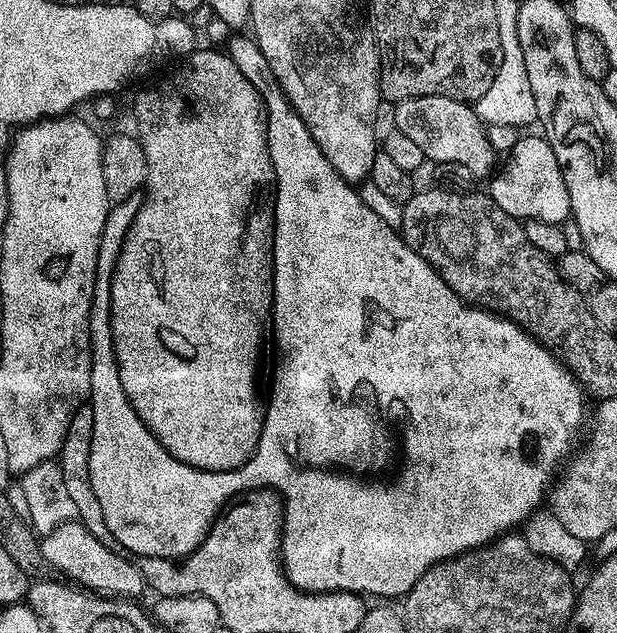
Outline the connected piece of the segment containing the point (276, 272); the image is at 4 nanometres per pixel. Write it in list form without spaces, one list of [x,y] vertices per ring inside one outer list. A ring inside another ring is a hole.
[[[233,34],[233,37],[231,37],[231,38],[230,38],[230,40],[229,40],[229,48],[228,48],[228,47],[227,47],[227,54],[228,54],[228,56],[229,56],[229,57],[230,57],[230,58],[231,58],[231,62],[235,62],[235,66],[239,66],[239,71],[241,71],[241,73],[243,73],[243,75],[244,75],[244,76],[245,76],[245,77],[246,77],[246,78],[247,78],[247,79],[249,79],[249,81],[250,81],[250,82],[251,82],[251,86],[255,86],[255,90],[256,90],[256,91],[257,91],[257,93],[259,93],[259,95],[260,95],[260,96],[261,96],[261,103],[262,103],[262,105],[263,105],[263,111],[264,111],[264,113],[265,113],[265,115],[266,115],[266,118],[265,118],[265,137],[266,137],[266,138],[267,138],[267,146],[268,146],[268,147],[269,147],[269,153],[270,153],[270,154],[271,154],[271,162],[272,162],[272,163],[273,163],[273,174],[274,174],[274,177],[275,177],[275,219],[274,219],[274,221],[273,221],[273,311],[272,311],[272,313],[271,313],[271,336],[274,336],[274,338],[275,338],[275,339],[277,339],[277,348],[278,348],[278,350],[279,350],[279,351],[281,351],[281,361],[279,361],[279,362],[278,362],[278,364],[277,364],[277,369],[275,369],[275,370],[274,370],[274,372],[273,372],[273,393],[271,393],[271,394],[270,394],[270,396],[269,396],[269,404],[268,404],[268,400],[267,400],[267,407],[266,407],[266,408],[265,408],[265,409],[264,409],[264,412],[263,412],[263,431],[262,431],[262,434],[261,434],[261,437],[260,437],[260,438],[259,438],[259,442],[258,442],[258,443],[257,443],[257,449],[255,449],[255,450],[254,450],[254,451],[253,451],[253,456],[252,456],[252,457],[251,457],[251,458],[250,458],[250,459],[249,459],[249,460],[248,460],[248,461],[247,461],[247,463],[245,463],[245,464],[244,464],[244,465],[243,465],[243,466],[239,466],[239,467],[238,467],[238,468],[236,468],[236,469],[235,469],[235,470],[231,470],[231,471],[230,471],[230,472],[204,472],[204,471],[203,471],[203,470],[199,470],[199,469],[198,469],[198,468],[192,468],[192,467],[191,467],[191,466],[187,466],[187,465],[186,465],[186,464],[184,464],[184,463],[183,463],[183,462],[179,462],[179,461],[178,461],[178,460],[177,460],[177,459],[176,459],[176,458],[175,458],[175,457],[174,457],[174,456],[173,456],[173,455],[171,455],[171,454],[170,454],[170,453],[169,453],[169,452],[168,452],[168,451],[167,451],[167,449],[166,449],[166,448],[164,448],[164,446],[163,446],[163,445],[162,445],[162,444],[160,444],[160,442],[159,442],[159,441],[157,441],[157,439],[156,439],[156,438],[155,438],[155,437],[153,437],[153,436],[152,436],[152,435],[151,435],[151,433],[149,433],[149,427],[147,427],[147,426],[146,426],[146,425],[145,425],[145,423],[144,423],[144,422],[143,422],[143,421],[141,421],[141,419],[139,419],[139,418],[138,418],[138,416],[137,416],[137,415],[136,415],[136,414],[135,414],[135,410],[134,410],[134,409],[133,409],[133,407],[131,407],[131,405],[130,405],[130,404],[129,404],[129,399],[128,399],[128,398],[127,398],[127,394],[126,394],[126,393],[125,393],[125,391],[124,391],[124,390],[123,390],[123,386],[122,386],[122,385],[121,385],[121,383],[120,383],[120,382],[119,382],[119,370],[118,370],[118,369],[117,369],[117,359],[116,359],[116,358],[115,358],[115,354],[114,354],[114,353],[113,353],[113,331],[112,331],[112,330],[111,330],[111,322],[110,322],[110,321],[109,321],[109,311],[110,311],[110,310],[111,310],[111,282],[112,282],[112,281],[113,281],[113,271],[114,271],[114,270],[115,270],[115,266],[116,266],[116,265],[117,265],[117,255],[119,255],[119,254],[120,254],[120,253],[121,253],[121,247],[122,247],[122,246],[123,246],[123,242],[124,242],[124,241],[125,241],[125,235],[126,235],[126,234],[127,234],[127,230],[128,230],[128,229],[129,229],[129,227],[130,227],[130,226],[131,226],[131,222],[132,222],[132,221],[133,221],[133,219],[134,219],[134,218],[135,218],[135,214],[137,214],[137,213],[138,213],[138,212],[139,212],[139,206],[140,206],[140,205],[141,205],[141,201],[142,201],[142,199],[143,199],[143,196],[142,196],[142,193],[141,193],[141,192],[140,192],[140,191],[135,191],[135,192],[132,192],[132,194],[130,194],[130,195],[129,195],[129,196],[128,196],[128,197],[127,197],[127,198],[123,198],[123,199],[122,199],[122,200],[119,200],[119,201],[116,201],[116,203],[114,203],[114,204],[113,204],[113,205],[112,205],[112,207],[110,207],[110,210],[109,210],[109,213],[108,213],[108,214],[107,214],[107,222],[106,222],[106,223],[105,223],[105,225],[104,225],[104,226],[103,226],[103,234],[102,234],[102,235],[101,235],[101,241],[100,241],[100,242],[99,242],[99,262],[98,262],[98,263],[97,263],[97,273],[96,273],[96,274],[95,274],[95,290],[94,290],[94,291],[93,291],[93,301],[92,301],[92,302],[91,302],[91,314],[90,314],[90,315],[89,315],[89,341],[90,341],[90,342],[91,342],[91,390],[90,390],[90,391],[89,391],[89,398],[88,398],[88,403],[89,403],[89,404],[90,404],[90,405],[91,405],[91,407],[92,407],[92,409],[93,409],[93,437],[92,437],[92,438],[91,438],[91,458],[90,458],[90,459],[89,459],[89,473],[90,473],[90,474],[91,474],[91,486],[92,486],[92,487],[93,487],[93,489],[94,489],[94,490],[95,490],[95,498],[99,498],[99,506],[103,506],[103,522],[107,522],[107,530],[111,530],[111,534],[112,534],[112,535],[113,535],[113,537],[115,537],[115,539],[117,539],[117,542],[118,542],[118,545],[120,545],[120,547],[121,547],[121,548],[122,548],[122,549],[124,549],[124,551],[125,551],[125,552],[126,552],[126,553],[129,553],[129,554],[132,554],[132,555],[133,555],[133,556],[134,556],[134,557],[139,557],[139,556],[158,556],[158,557],[159,557],[159,558],[163,558],[163,559],[164,559],[164,560],[175,560],[175,561],[180,561],[180,560],[181,560],[181,559],[182,559],[182,558],[184,558],[184,557],[186,557],[186,556],[189,556],[189,555],[191,555],[191,553],[193,553],[193,552],[194,552],[194,550],[195,550],[195,549],[197,549],[197,548],[200,548],[200,547],[201,547],[201,545],[202,545],[202,544],[204,544],[204,543],[205,543],[205,535],[206,535],[206,534],[208,534],[208,532],[209,532],[209,529],[210,529],[210,528],[212,528],[212,526],[213,526],[213,522],[214,522],[214,520],[216,520],[216,519],[217,519],[217,517],[218,517],[218,516],[220,516],[220,515],[221,515],[221,513],[222,513],[222,511],[223,511],[223,509],[224,509],[224,508],[225,508],[225,507],[226,507],[226,505],[228,505],[228,504],[229,504],[229,503],[230,503],[230,501],[232,501],[232,500],[233,500],[233,499],[234,499],[234,498],[237,498],[237,497],[240,497],[240,496],[241,496],[241,495],[242,495],[242,494],[244,494],[244,493],[246,493],[246,492],[248,492],[248,491],[250,491],[250,490],[252,490],[252,489],[254,489],[254,488],[272,488],[272,489],[274,489],[274,490],[276,490],[276,491],[277,491],[277,492],[278,492],[278,493],[280,493],[280,495],[281,495],[281,496],[282,496],[282,497],[283,497],[283,503],[284,503],[284,505],[285,505],[285,507],[286,507],[286,509],[288,509],[288,511],[289,511],[289,512],[290,512],[290,513],[293,513],[293,512],[301,512],[301,536],[293,536],[293,537],[291,537],[291,538],[290,538],[290,540],[289,540],[289,537],[288,537],[288,540],[287,540],[287,548],[288,548],[288,544],[289,544],[289,560],[288,560],[288,556],[287,556],[287,575],[288,575],[288,577],[289,577],[289,581],[291,581],[291,582],[292,582],[292,583],[293,583],[293,585],[294,585],[294,586],[295,586],[295,587],[296,587],[296,588],[299,588],[299,589],[301,589],[301,591],[302,591],[302,592],[355,592],[355,593],[358,593],[358,594],[366,594],[366,593],[365,593],[365,592],[370,592],[370,594],[371,594],[371,595],[373,595],[373,596],[398,596],[398,598],[401,598],[401,597],[404,597],[404,596],[405,596],[405,595],[406,595],[406,594],[407,594],[407,593],[409,593],[409,591],[411,591],[411,589],[412,589],[412,588],[415,588],[415,587],[418,587],[418,584],[419,584],[419,581],[420,581],[420,580],[421,580],[421,579],[422,579],[422,577],[424,577],[424,575],[425,575],[425,573],[426,573],[426,572],[428,572],[428,571],[430,571],[430,569],[432,569],[432,568],[433,568],[433,567],[434,567],[434,566],[437,566],[437,565],[440,565],[440,564],[441,564],[441,563],[442,563],[442,562],[444,562],[444,561],[447,561],[447,560],[450,560],[450,559],[452,559],[452,558],[453,558],[453,557],[455,557],[455,556],[458,556],[458,555],[460,555],[460,554],[461,554],[461,552],[463,552],[463,551],[468,551],[468,550],[469,550],[469,548],[471,548],[471,547],[480,547],[480,546],[481,546],[481,544],[483,544],[483,543],[488,543],[488,542],[489,542],[489,541],[490,541],[490,540],[493,540],[493,539],[496,539],[496,538],[497,538],[497,537],[500,537],[500,536],[501,536],[501,535],[502,535],[502,534],[505,534],[505,533],[508,533],[508,532],[509,532],[509,531],[510,531],[510,530],[513,530],[513,529],[516,529],[516,528],[513,528],[513,527],[515,527],[515,526],[516,526],[516,524],[517,524],[517,523],[518,523],[518,524],[517,524],[517,527],[518,527],[518,525],[520,525],[520,524],[521,524],[521,523],[522,523],[522,522],[523,522],[523,521],[525,521],[525,520],[527,520],[527,519],[528,519],[528,516],[529,516],[529,515],[530,515],[530,513],[532,513],[532,512],[533,512],[533,511],[534,511],[534,510],[535,510],[535,509],[536,509],[536,508],[537,508],[537,507],[538,507],[538,505],[540,505],[540,504],[537,504],[537,503],[539,503],[539,502],[540,502],[540,500],[541,500],[541,503],[542,503],[542,500],[543,500],[543,492],[542,492],[542,496],[541,496],[541,468],[540,468],[540,466],[539,466],[539,465],[537,465],[537,464],[532,464],[532,462],[531,462],[531,461],[529,461],[529,460],[528,460],[528,458],[527,458],[527,457],[525,457],[525,452],[524,452],[524,450],[523,450],[523,449],[521,449],[521,447],[523,447],[523,446],[524,446],[524,444],[525,444],[525,435],[527,435],[527,434],[528,434],[528,432],[530,432],[530,434],[531,434],[531,435],[533,435],[533,436],[534,436],[534,438],[535,438],[535,439],[537,439],[537,440],[545,440],[545,456],[546,456],[546,458],[547,458],[547,459],[549,459],[549,460],[553,460],[553,459],[555,459],[555,458],[556,458],[556,456],[557,456],[557,455],[559,455],[559,454],[560,454],[560,452],[561,452],[561,451],[563,451],[563,450],[564,450],[564,448],[565,448],[565,447],[567,447],[567,446],[568,446],[568,444],[569,444],[569,435],[571,435],[571,434],[572,434],[572,432],[573,432],[573,428],[577,428],[577,427],[579,427],[579,426],[580,426],[580,424],[581,424],[581,396],[582,396],[582,397],[583,397],[583,392],[582,392],[582,389],[581,389],[581,388],[580,388],[580,387],[579,387],[579,386],[578,386],[578,384],[577,384],[577,382],[576,382],[576,381],[575,381],[575,380],[574,380],[574,378],[573,378],[573,376],[572,376],[572,375],[570,375],[570,373],[569,373],[569,372],[568,372],[568,371],[567,371],[567,370],[566,370],[566,369],[565,369],[565,368],[564,368],[564,367],[563,367],[563,366],[562,366],[562,364],[561,364],[561,362],[560,362],[560,361],[559,361],[559,360],[557,360],[557,358],[556,358],[556,357],[555,357],[555,356],[554,356],[554,355],[553,355],[553,353],[551,353],[551,352],[549,352],[549,351],[548,351],[548,350],[546,350],[546,349],[545,349],[545,348],[544,348],[544,347],[543,347],[543,345],[541,345],[541,344],[540,344],[540,342],[539,342],[539,341],[538,341],[538,340],[534,340],[534,339],[533,339],[533,337],[532,337],[532,336],[530,336],[530,335],[529,335],[529,333],[528,333],[528,332],[525,332],[525,331],[524,331],[524,330],[522,330],[522,328],[520,328],[520,326],[519,326],[519,325],[517,325],[517,324],[514,324],[514,323],[513,323],[513,321],[512,321],[512,320],[506,320],[506,319],[504,319],[504,318],[502,318],[502,317],[501,317],[501,316],[500,316],[500,315],[497,315],[497,314],[494,314],[494,313],[491,313],[491,312],[486,312],[486,311],[485,311],[485,309],[483,309],[483,308],[475,308],[475,307],[472,307],[472,306],[470,306],[470,305],[468,305],[468,304],[466,304],[466,303],[465,303],[465,301],[464,301],[464,300],[462,300],[462,299],[461,299],[461,297],[459,297],[459,296],[457,296],[457,295],[456,295],[456,294],[455,294],[455,290],[451,290],[451,286],[447,286],[447,282],[443,282],[443,278],[442,278],[442,277],[441,277],[441,276],[440,276],[440,274],[438,274],[438,272],[436,272],[436,270],[434,270],[434,268],[432,268],[432,266],[430,266],[430,265],[429,265],[429,264],[428,264],[428,263],[427,263],[427,262],[426,262],[426,260],[424,260],[424,259],[423,259],[423,257],[422,257],[422,256],[420,256],[420,255],[419,255],[419,253],[417,253],[417,252],[416,252],[416,251],[415,251],[415,250],[411,250],[411,246],[407,246],[407,245],[406,245],[406,244],[405,244],[405,240],[404,240],[404,239],[403,239],[403,238],[402,238],[402,236],[401,236],[401,234],[400,234],[400,231],[398,231],[398,229],[395,229],[395,228],[392,228],[392,227],[391,227],[391,226],[387,226],[387,222],[383,222],[383,218],[379,218],[379,214],[374,214],[374,213],[373,213],[373,211],[372,211],[372,210],[370,210],[370,209],[369,209],[369,207],[367,207],[367,202],[363,202],[363,198],[362,198],[362,197],[361,197],[361,194],[360,194],[360,191],[358,191],[358,189],[357,189],[357,188],[356,188],[356,187],[354,187],[354,185],[353,185],[353,184],[352,184],[352,183],[350,183],[350,181],[348,181],[348,180],[344,180],[344,179],[343,179],[343,177],[342,177],[342,176],[341,176],[341,175],[339,175],[339,174],[338,174],[338,172],[337,172],[337,171],[336,171],[336,170],[335,170],[335,166],[331,166],[331,162],[327,162],[327,158],[326,158],[326,157],[325,157],[325,155],[324,155],[324,154],[323,154],[323,150],[319,150],[319,146],[318,146],[318,145],[317,145],[317,143],[316,143],[316,142],[315,142],[315,138],[311,138],[311,130],[307,130],[307,126],[306,126],[306,125],[305,125],[305,123],[304,123],[304,122],[303,122],[303,118],[299,118],[299,114],[298,114],[298,113],[297,113],[297,111],[295,111],[295,110],[294,110],[294,108],[293,108],[293,107],[291,107],[291,105],[289,105],[289,100],[288,100],[288,98],[286,98],[286,97],[285,97],[285,95],[283,95],[283,93],[281,93],[281,87],[279,87],[279,86],[278,86],[278,84],[277,84],[277,79],[276,79],[276,78],[275,78],[275,77],[273,77],[273,71],[272,71],[272,70],[271,70],[271,62],[267,62],[267,57],[265,57],[265,55],[263,55],[263,50],[259,50],[259,46],[258,46],[258,45],[257,45],[257,42],[256,42],[256,40],[254,40],[254,39],[253,39],[253,37],[252,37],[252,35],[249,35],[249,34]]]

